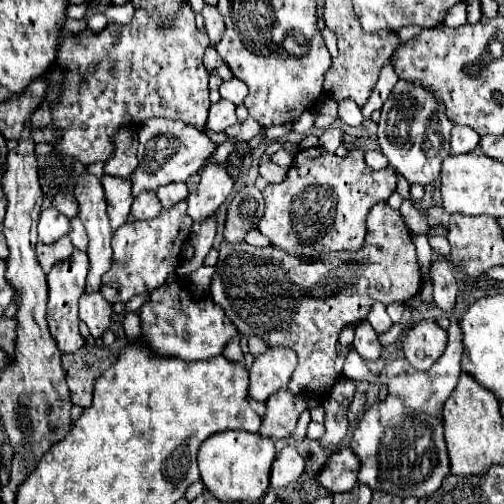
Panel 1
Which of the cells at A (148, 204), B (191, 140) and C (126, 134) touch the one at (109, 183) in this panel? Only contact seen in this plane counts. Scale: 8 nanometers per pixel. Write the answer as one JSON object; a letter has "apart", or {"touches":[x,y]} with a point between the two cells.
{"A":{"touches":[132,204]},"B":{"touches":[132,187]},"C":{"touches":[116,176]}}

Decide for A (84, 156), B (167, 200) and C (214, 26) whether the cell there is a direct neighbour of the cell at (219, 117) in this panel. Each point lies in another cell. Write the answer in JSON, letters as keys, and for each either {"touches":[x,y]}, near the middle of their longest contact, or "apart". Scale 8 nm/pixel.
{"A":{"touches":[207,114]},"B":"apart","C":"apart"}

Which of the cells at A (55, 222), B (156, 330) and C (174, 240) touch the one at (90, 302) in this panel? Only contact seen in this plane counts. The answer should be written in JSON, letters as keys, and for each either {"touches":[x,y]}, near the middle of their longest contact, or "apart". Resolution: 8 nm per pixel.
{"A":"apart","B":"apart","C":{"touches":[105,298]}}

